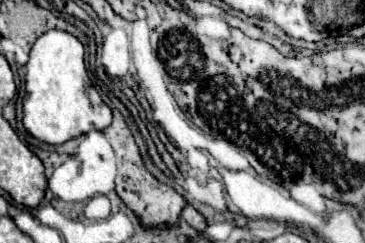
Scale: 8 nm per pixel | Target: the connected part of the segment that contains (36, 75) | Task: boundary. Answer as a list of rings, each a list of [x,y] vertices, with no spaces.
[[[48,30],[44,32],[32,46],[30,50],[30,60],[26,64],[26,98],[22,104],[24,116],[22,124],[30,136],[34,136],[40,142],[46,144],[64,144],[70,138],[88,134],[90,130],[104,130],[112,122],[112,110],[102,102],[100,94],[92,86],[86,66],[84,66],[84,46],[78,38],[74,38],[68,32],[62,30]]]

